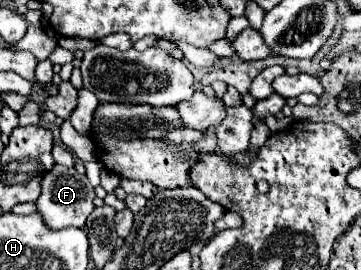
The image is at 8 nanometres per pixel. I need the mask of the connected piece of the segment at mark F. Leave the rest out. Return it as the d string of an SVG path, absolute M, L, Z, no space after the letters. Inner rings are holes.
M55 164L47 174L45 174L45 180L41 182L41 196L37 200L37 208L39 208L39 214L43 216L45 224L53 230L61 230L61 228L69 228L69 226L77 226L77 228L83 228L85 226L85 220L87 216L93 212L93 198L95 198L95 192L93 192L93 186L89 184L89 180L79 174L75 168L65 168L65 166L59 166Z

